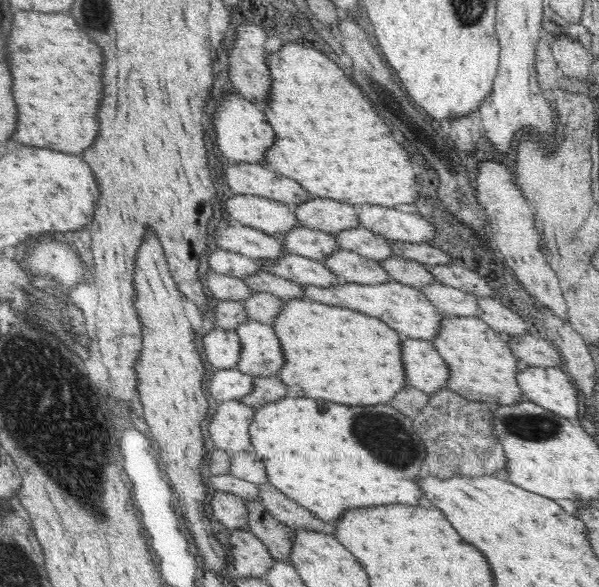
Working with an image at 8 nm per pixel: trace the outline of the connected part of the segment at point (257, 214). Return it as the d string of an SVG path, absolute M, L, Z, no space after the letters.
M235 194L228 197L224 203L227 222L235 225L253 227L271 236L280 236L290 233L294 227L300 227L292 206L272 201L266 197L255 195Z

